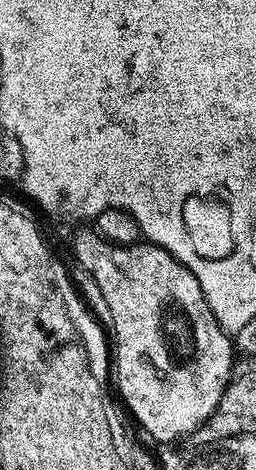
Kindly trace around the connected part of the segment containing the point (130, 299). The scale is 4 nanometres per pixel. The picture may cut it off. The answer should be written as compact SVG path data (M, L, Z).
M94 229L82 231L75 237L74 255L79 265L94 278L110 310L110 323L114 326L114 339L118 342L112 347L116 356L118 391L127 409L150 439L162 435L159 444L170 445L181 435L191 436L216 409L236 362L231 336L222 330L212 309L208 309L200 281L196 281L196 277L179 259L172 257L172 253L155 243L137 241L123 245Z

